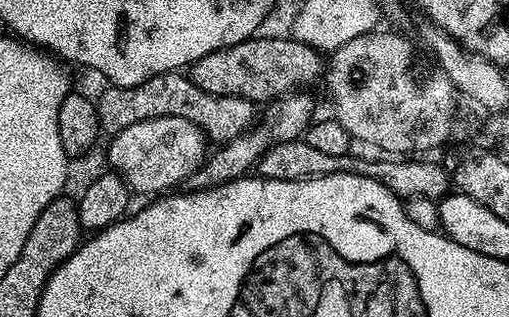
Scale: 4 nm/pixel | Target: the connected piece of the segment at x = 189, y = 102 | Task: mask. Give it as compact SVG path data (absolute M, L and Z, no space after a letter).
M181 72L161 73L132 87L110 87L107 93L97 98L98 118L102 133L113 135L132 127L132 123L144 123L144 119L157 117L183 117L200 127L211 142L225 143L246 132L256 120L255 102L239 97L217 97L200 91L189 76Z

